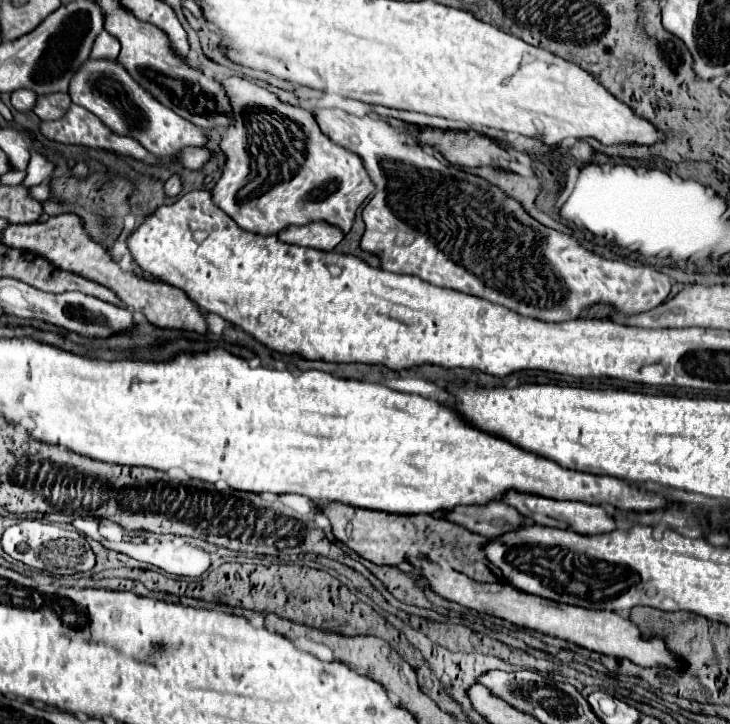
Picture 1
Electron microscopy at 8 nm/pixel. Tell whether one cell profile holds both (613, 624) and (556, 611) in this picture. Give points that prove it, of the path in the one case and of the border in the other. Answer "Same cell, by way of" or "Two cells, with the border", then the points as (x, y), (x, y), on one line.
Same cell, by way of (601, 634)

